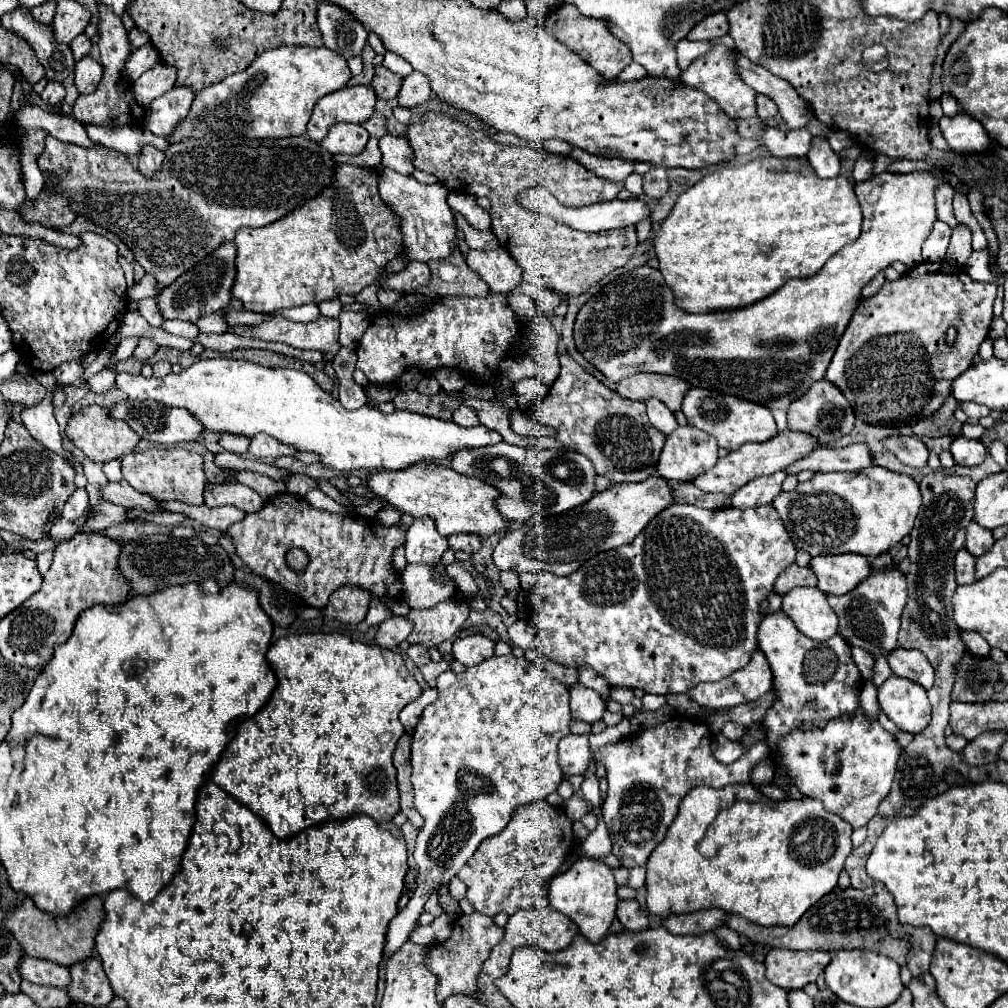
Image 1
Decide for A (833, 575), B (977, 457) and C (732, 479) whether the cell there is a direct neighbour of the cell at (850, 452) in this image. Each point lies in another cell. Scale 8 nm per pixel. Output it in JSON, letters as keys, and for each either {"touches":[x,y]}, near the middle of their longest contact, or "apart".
{"A":"apart","B":"apart","C":{"touches":[804,458]}}

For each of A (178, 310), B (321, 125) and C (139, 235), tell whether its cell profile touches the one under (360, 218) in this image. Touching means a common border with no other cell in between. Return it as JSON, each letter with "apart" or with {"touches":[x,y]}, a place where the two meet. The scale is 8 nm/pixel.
{"A":{"touches":[236,268]},"B":"apart","C":{"touches":[291,210]}}

